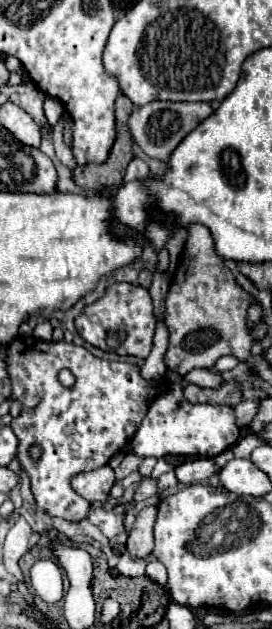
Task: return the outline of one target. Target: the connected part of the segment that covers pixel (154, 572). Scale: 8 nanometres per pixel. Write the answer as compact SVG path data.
M150 558L148 566L146 566L146 574L148 574L154 582L158 582L160 586L164 586L164 584L166 584L166 568L164 568L164 564L162 564L160 560Z

